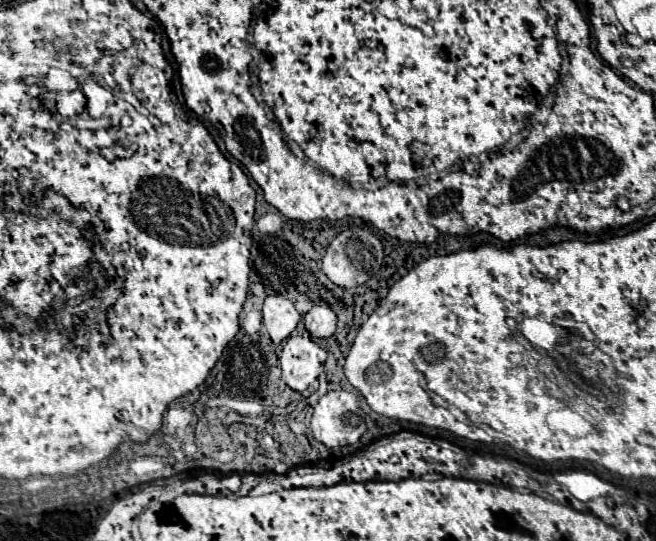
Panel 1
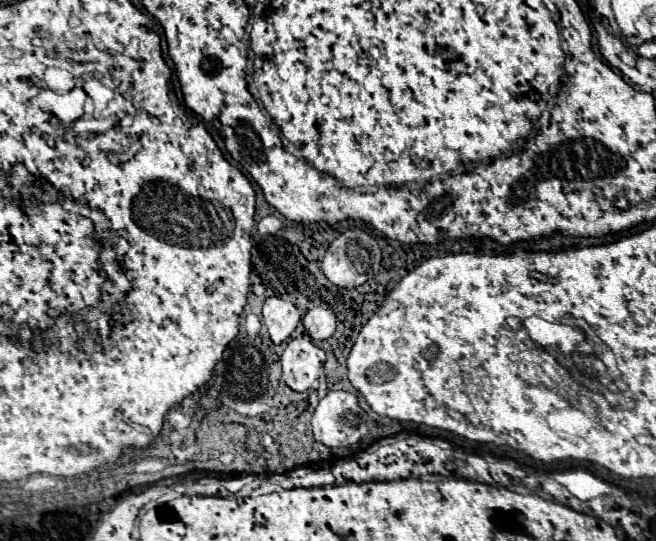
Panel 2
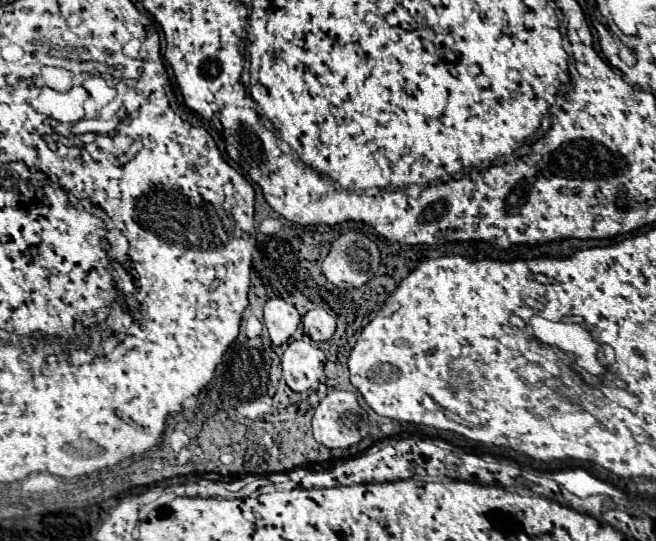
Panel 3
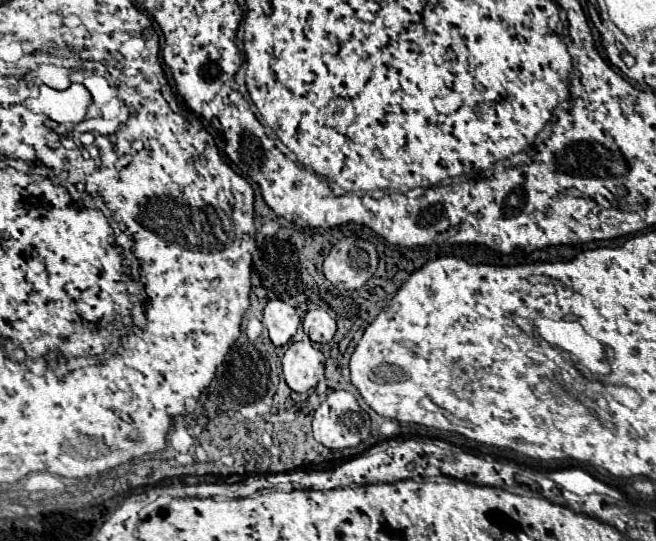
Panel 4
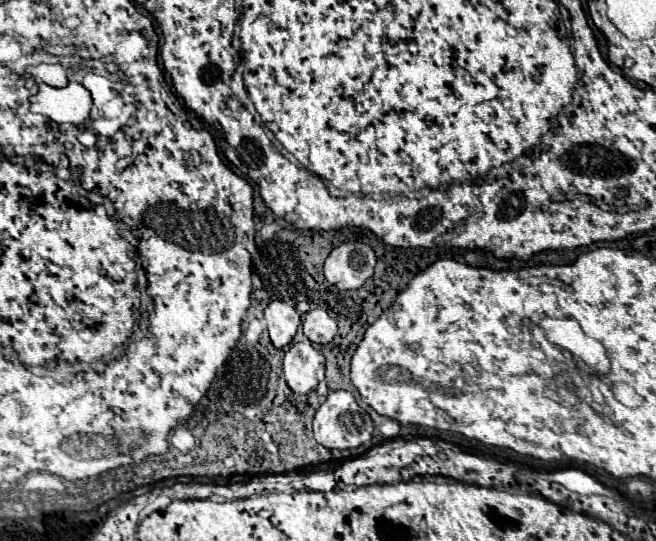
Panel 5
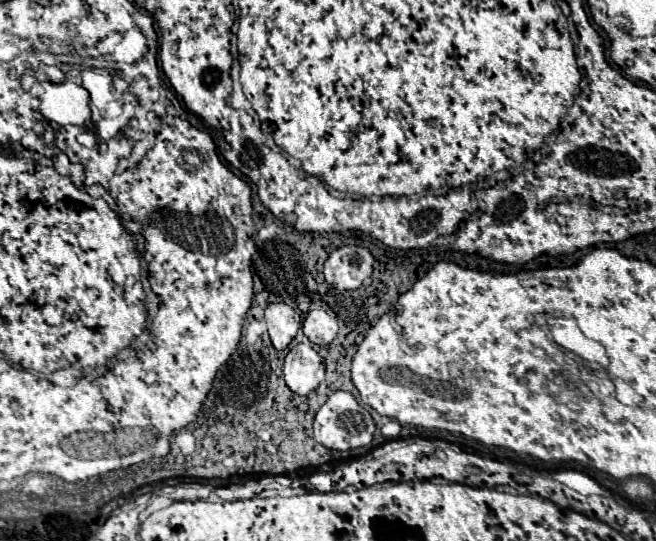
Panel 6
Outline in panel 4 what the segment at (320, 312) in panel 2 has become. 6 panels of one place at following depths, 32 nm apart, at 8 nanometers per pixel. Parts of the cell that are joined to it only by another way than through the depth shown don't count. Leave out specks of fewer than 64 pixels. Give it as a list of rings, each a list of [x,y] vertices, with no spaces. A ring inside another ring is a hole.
[[[324,306],[308,310],[302,324],[312,342],[330,342],[336,332],[336,318]]]

